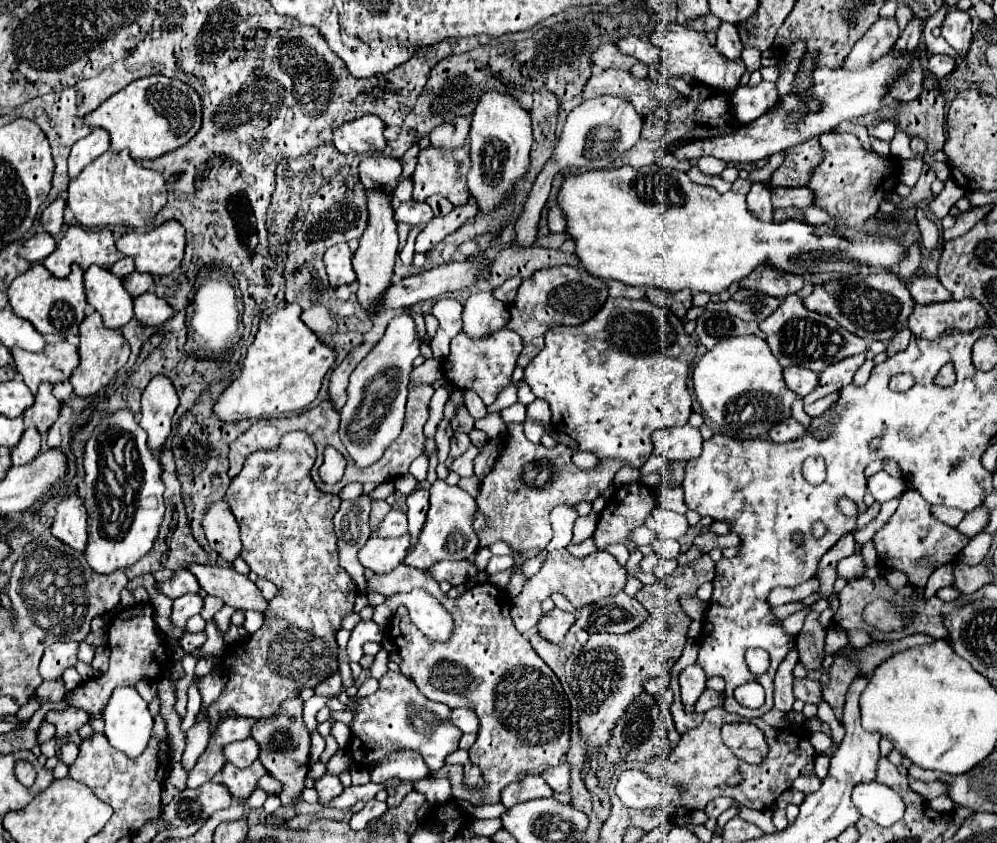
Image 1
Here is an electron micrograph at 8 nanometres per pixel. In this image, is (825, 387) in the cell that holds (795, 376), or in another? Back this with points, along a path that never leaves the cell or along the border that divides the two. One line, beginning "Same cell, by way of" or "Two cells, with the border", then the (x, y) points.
Two cells, with the border (802, 398), (805, 397), (805, 395), (809, 395), (811, 391), (816, 390), (818, 385), (818, 374)

